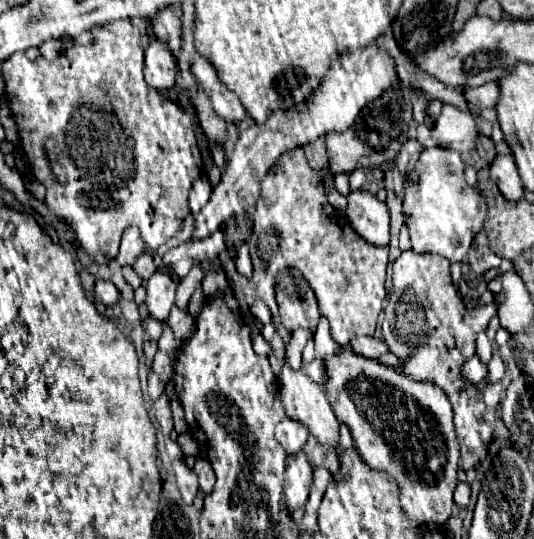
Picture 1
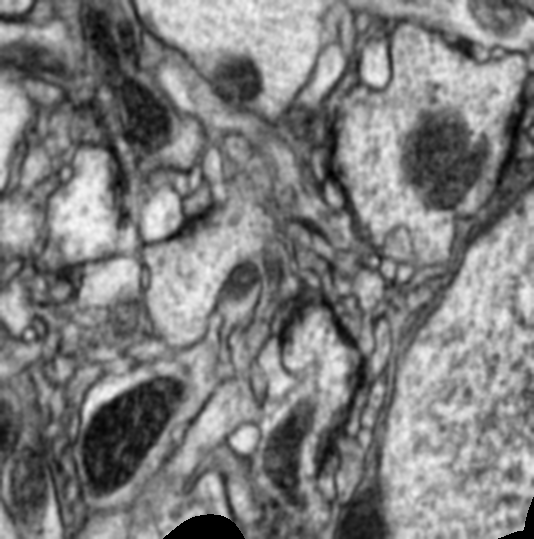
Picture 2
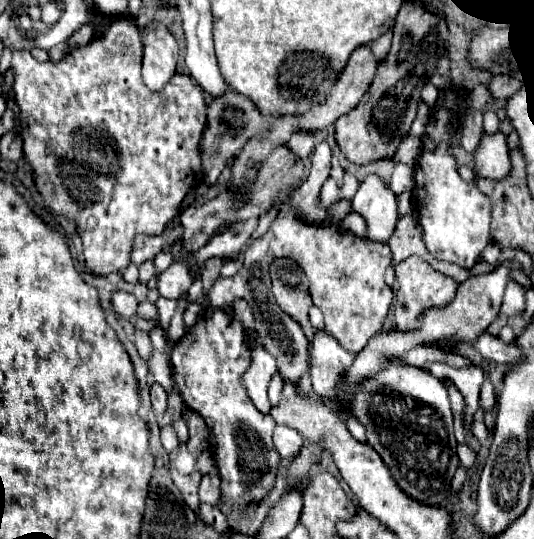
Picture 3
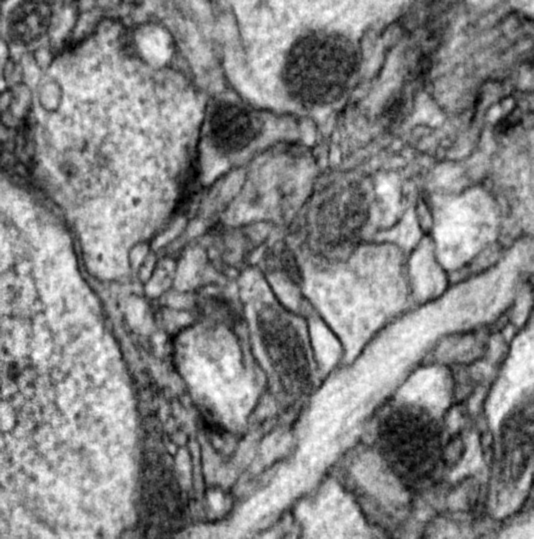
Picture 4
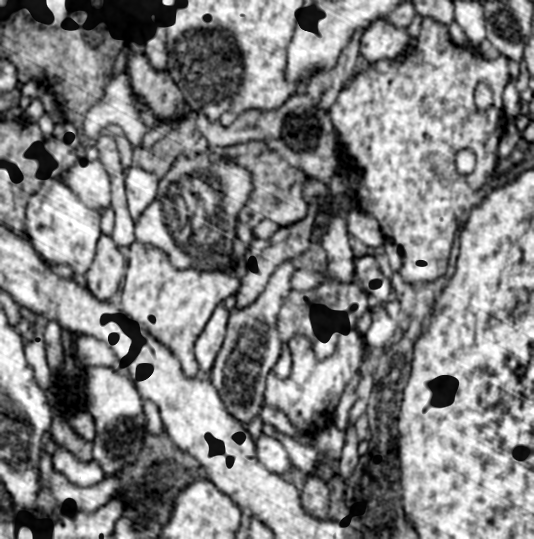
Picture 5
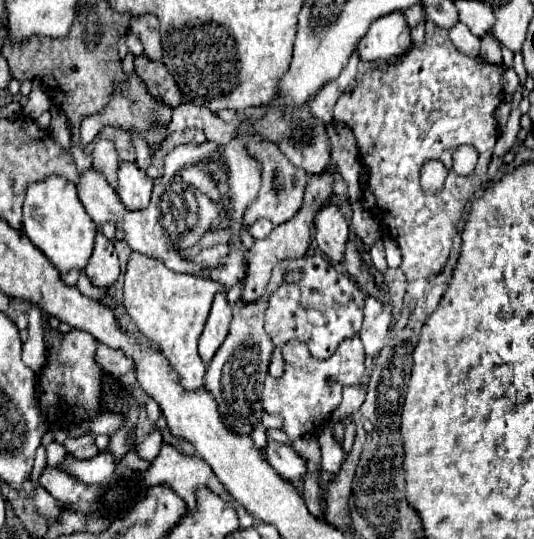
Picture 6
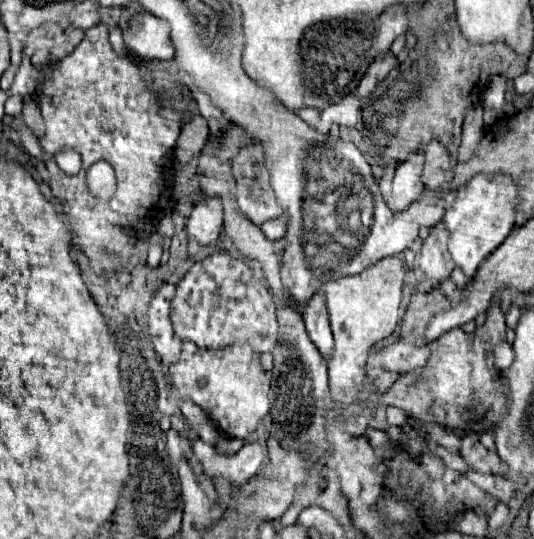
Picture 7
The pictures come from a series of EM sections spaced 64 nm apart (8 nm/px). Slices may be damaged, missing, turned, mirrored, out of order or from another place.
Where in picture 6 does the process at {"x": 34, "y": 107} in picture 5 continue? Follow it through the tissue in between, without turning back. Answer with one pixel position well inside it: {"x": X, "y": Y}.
{"x": 37, "y": 102}

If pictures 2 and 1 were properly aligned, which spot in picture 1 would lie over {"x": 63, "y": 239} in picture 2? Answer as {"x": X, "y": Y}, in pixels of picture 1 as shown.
{"x": 470, "y": 239}

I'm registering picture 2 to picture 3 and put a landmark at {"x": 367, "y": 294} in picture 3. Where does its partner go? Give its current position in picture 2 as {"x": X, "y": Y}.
{"x": 166, "y": 294}

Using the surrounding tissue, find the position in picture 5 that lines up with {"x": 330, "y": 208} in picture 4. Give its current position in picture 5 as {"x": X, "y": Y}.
{"x": 203, "y": 208}

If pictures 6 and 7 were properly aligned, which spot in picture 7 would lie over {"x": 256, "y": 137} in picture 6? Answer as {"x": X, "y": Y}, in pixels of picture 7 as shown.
{"x": 277, "y": 137}

